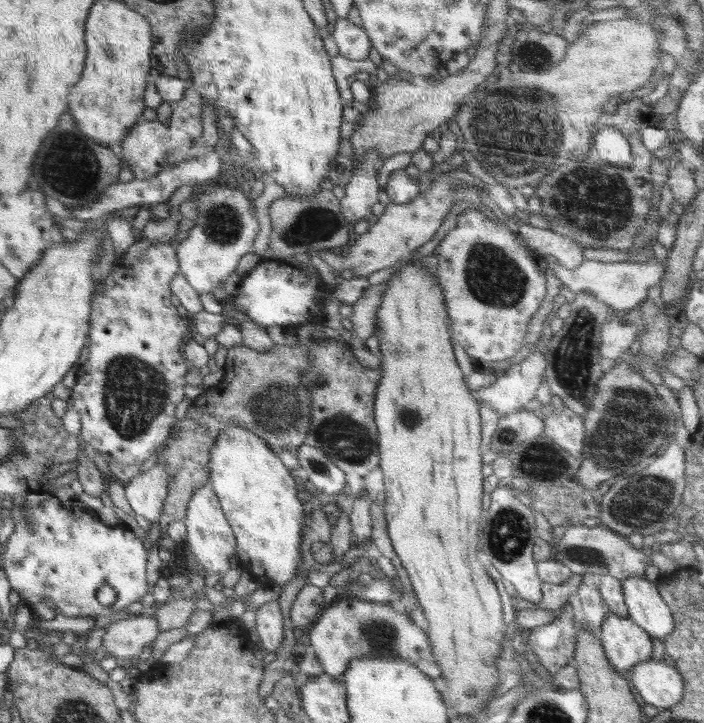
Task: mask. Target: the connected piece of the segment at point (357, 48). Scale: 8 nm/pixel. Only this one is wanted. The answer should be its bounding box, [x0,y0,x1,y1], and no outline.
[332,18,371,60]

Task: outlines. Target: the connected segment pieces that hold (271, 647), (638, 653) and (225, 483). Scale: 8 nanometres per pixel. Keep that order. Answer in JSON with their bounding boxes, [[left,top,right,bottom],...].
[[256,601,284,653],[600,613,652,675],[208,426,305,587]]

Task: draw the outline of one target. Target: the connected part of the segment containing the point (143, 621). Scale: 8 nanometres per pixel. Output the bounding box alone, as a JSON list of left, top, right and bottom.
[101,611,160,660]

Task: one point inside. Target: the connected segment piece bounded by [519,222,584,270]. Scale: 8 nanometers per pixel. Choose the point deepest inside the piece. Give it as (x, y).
(566, 251)

